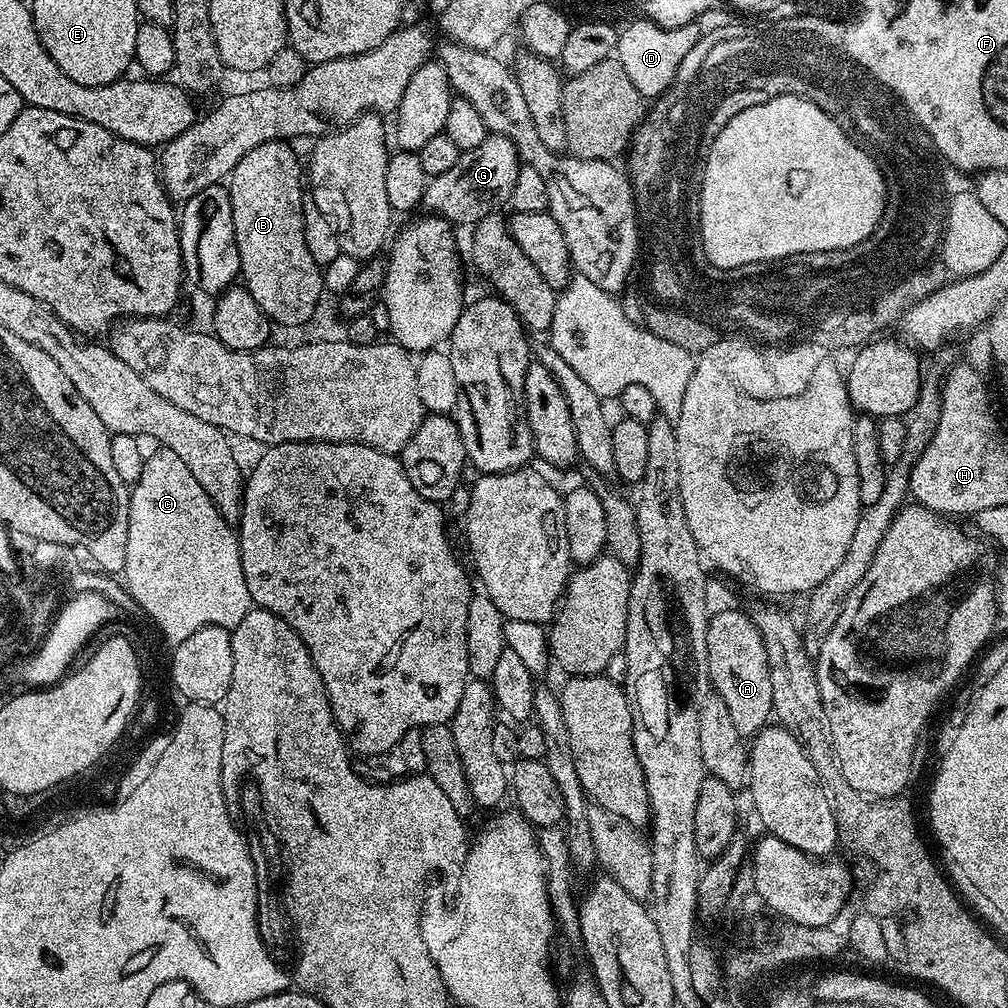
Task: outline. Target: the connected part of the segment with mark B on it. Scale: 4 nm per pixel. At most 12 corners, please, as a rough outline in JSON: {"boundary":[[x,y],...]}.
{"boundary":[[254,146],[226,187],[243,287],[298,326],[325,290],[302,160]]}

